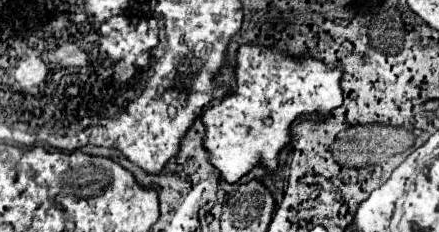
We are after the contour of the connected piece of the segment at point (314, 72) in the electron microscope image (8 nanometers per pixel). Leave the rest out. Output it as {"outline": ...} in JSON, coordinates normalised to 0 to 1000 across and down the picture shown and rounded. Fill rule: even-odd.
{"outline":[[[547,194],[538,220],[533,332],[538,375],[460,496],[460,530],[474,556],[460,599],[478,668],[474,694],[501,737],[501,772],[515,789],[547,780],[583,711],[601,711],[606,746],[620,754],[633,728],[633,659],[665,599],[661,539],[679,504],[747,504],[779,453],[779,297],[752,297],[715,246],[642,237],[592,194]],[[579,530],[597,530],[597,556],[579,565]]]}

